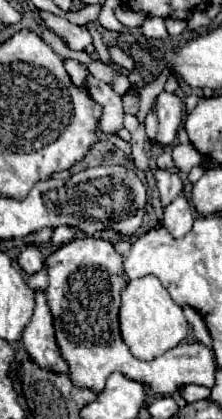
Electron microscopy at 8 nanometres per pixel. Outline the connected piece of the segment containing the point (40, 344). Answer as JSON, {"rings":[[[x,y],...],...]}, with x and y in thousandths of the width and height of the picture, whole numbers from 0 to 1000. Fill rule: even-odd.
{"rings":[[[198,697],[162,702],[153,754],[108,788],[99,821],[126,840],[126,850],[189,883],[216,883],[243,893],[306,893],[297,864],[279,864],[279,850],[261,845],[261,826],[243,816],[243,778],[234,778],[234,759],[225,759],[225,735],[207,730]]]}

